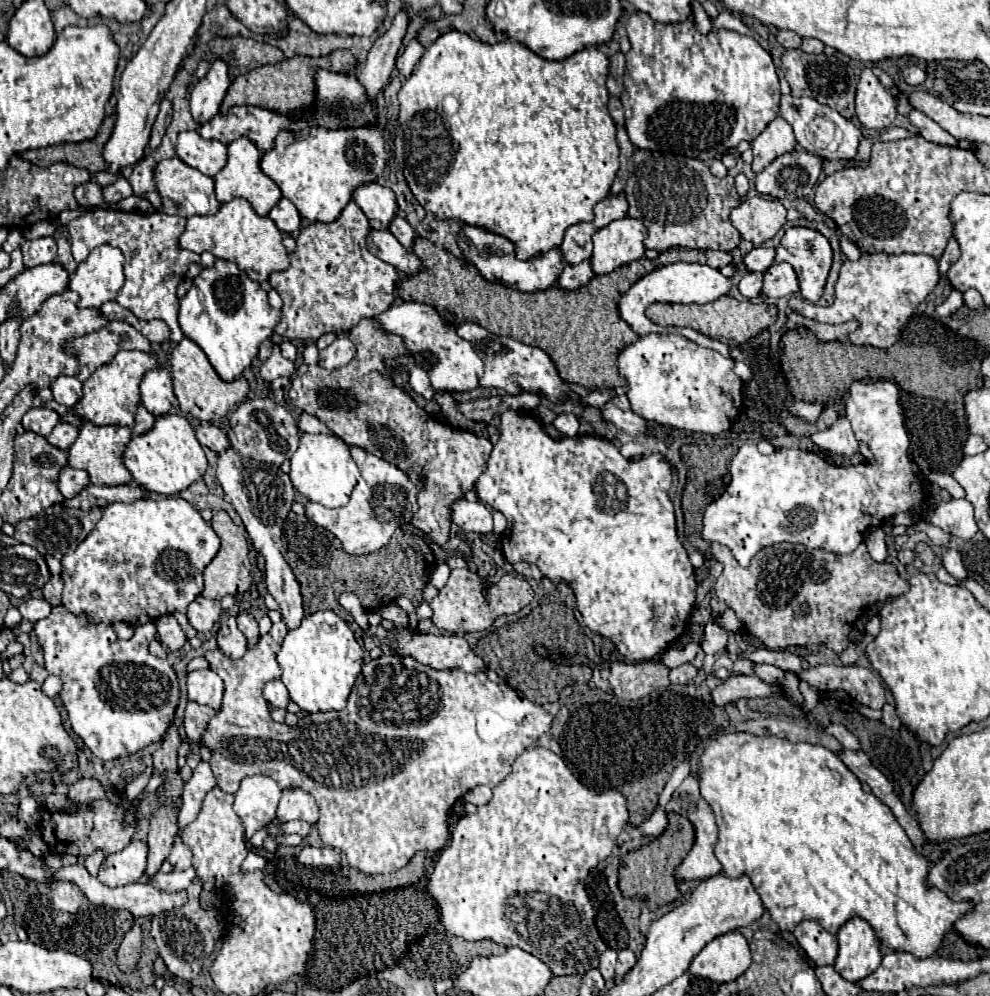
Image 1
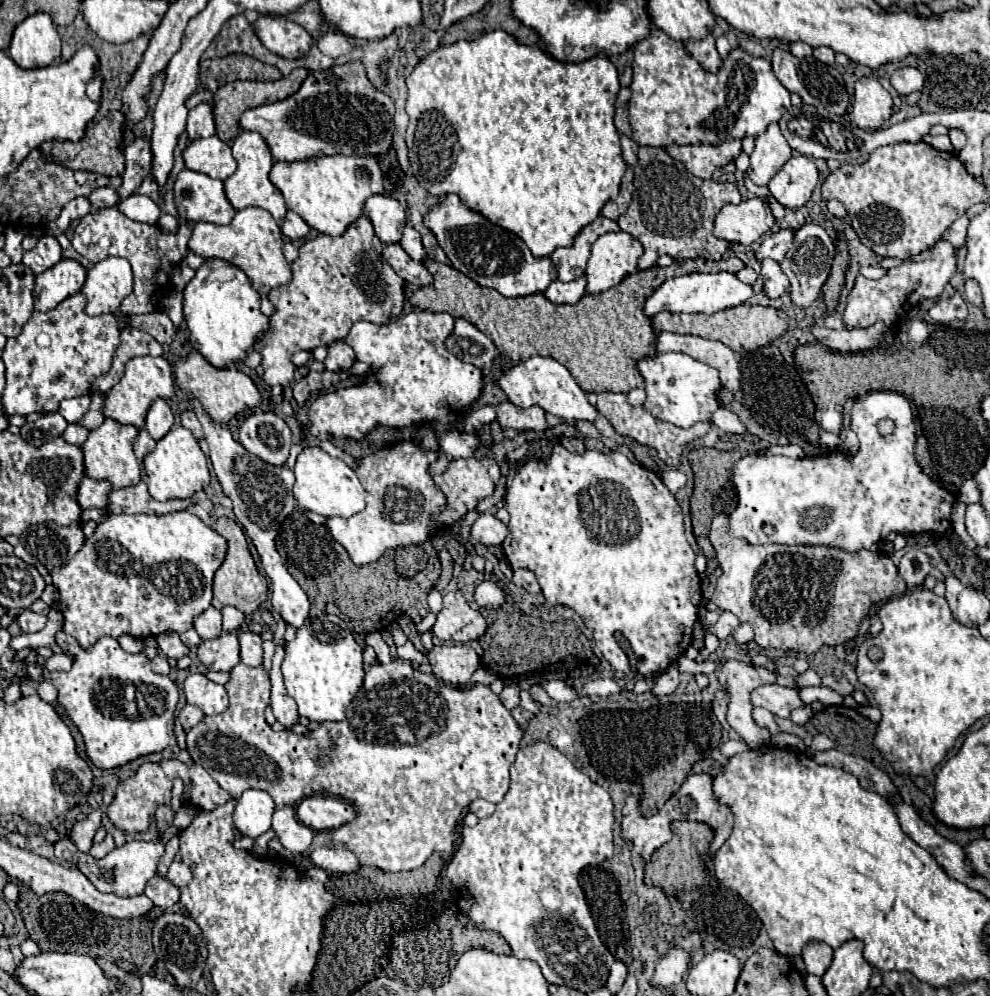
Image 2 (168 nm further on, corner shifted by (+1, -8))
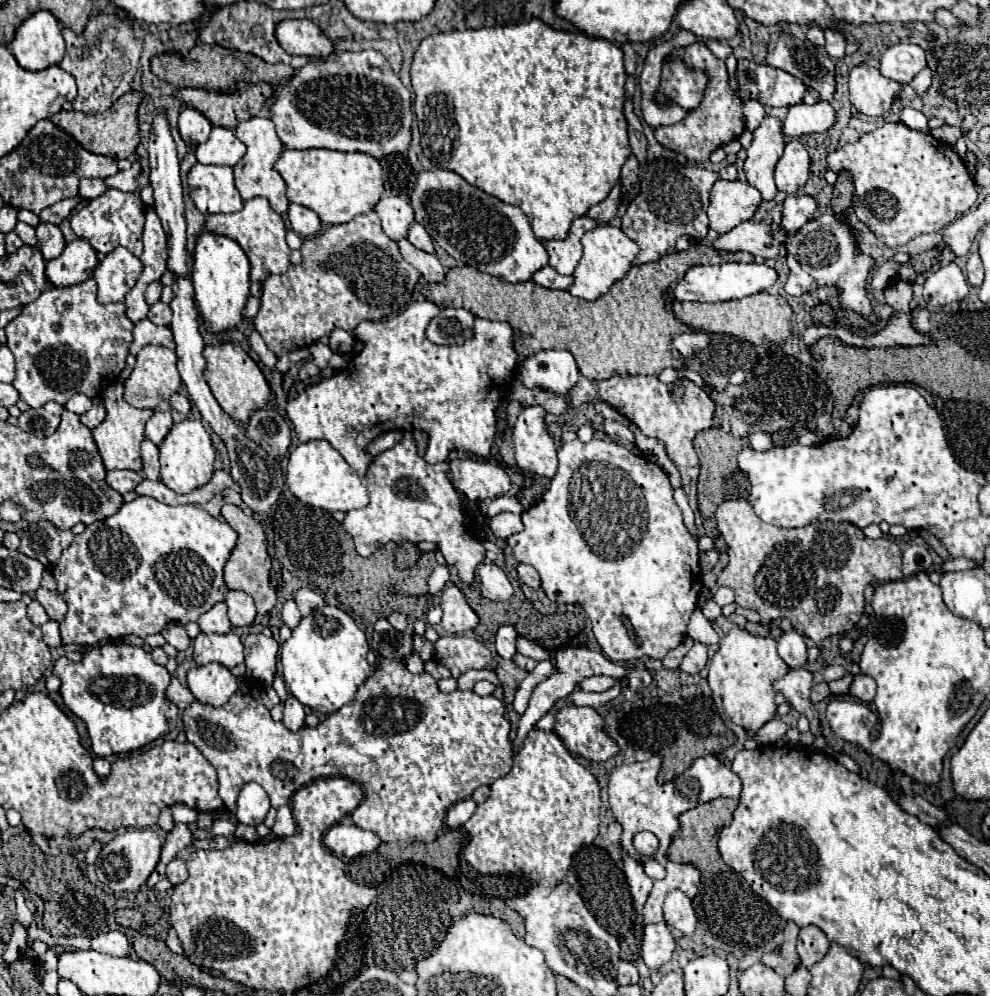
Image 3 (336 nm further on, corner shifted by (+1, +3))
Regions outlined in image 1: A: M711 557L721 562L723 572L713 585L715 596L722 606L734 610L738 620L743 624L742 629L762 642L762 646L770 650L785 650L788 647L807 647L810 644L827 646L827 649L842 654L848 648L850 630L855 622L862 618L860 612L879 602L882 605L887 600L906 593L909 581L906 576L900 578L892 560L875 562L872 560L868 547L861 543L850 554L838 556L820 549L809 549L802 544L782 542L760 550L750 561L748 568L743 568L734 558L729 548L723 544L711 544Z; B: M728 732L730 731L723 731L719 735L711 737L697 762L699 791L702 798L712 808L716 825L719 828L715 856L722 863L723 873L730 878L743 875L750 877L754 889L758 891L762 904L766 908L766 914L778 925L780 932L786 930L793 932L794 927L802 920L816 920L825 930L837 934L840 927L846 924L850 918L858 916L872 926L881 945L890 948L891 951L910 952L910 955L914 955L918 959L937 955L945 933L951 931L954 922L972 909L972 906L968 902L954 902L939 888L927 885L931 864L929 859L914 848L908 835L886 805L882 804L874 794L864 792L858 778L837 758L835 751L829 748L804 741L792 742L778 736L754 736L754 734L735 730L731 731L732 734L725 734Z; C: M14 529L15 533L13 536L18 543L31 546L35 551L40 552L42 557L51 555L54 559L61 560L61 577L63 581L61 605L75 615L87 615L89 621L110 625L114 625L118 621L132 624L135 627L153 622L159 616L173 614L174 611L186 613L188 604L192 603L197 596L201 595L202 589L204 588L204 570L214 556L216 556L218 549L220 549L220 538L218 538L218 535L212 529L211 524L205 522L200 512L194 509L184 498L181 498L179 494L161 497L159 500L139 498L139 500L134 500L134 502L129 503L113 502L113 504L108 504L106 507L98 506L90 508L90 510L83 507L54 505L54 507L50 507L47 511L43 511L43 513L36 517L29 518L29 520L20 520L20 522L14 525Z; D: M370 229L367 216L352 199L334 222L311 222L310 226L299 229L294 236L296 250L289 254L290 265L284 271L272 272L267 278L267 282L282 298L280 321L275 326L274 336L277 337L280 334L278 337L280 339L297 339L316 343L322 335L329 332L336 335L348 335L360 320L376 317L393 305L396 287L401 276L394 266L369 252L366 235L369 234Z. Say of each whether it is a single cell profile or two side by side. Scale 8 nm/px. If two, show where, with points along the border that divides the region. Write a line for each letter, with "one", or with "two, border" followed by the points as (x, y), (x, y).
A: one
B: one
C: two, border (105, 507), (96, 525), (72, 552), (66, 553), (60, 559)
D: one

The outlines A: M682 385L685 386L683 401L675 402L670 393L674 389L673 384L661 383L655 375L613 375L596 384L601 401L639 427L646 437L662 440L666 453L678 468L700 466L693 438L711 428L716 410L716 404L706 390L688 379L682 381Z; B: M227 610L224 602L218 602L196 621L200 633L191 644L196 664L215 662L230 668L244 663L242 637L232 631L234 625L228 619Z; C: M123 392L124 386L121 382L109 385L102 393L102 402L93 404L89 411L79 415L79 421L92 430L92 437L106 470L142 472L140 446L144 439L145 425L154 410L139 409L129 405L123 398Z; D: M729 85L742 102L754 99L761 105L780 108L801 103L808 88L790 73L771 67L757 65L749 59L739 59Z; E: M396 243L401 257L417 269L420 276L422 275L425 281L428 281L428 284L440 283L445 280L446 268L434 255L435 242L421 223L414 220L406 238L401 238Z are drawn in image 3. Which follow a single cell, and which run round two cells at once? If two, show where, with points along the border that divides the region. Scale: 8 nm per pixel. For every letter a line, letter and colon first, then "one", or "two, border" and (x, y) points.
A: one
B: two, border (231, 631), (224, 633), (200, 632)
C: two, border (101, 402), (105, 409), (105, 415), (102, 421), (92, 430)
D: one
E: two, border (406, 237), (414, 246), (433, 254)

